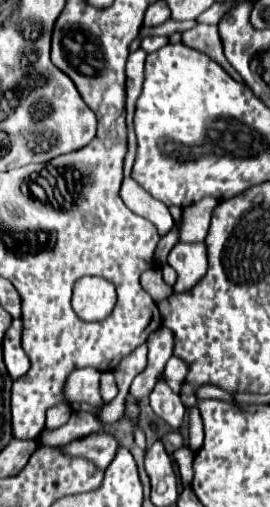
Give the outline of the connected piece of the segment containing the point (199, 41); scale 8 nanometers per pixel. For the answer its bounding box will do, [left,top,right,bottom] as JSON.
[183,24,242,82]

